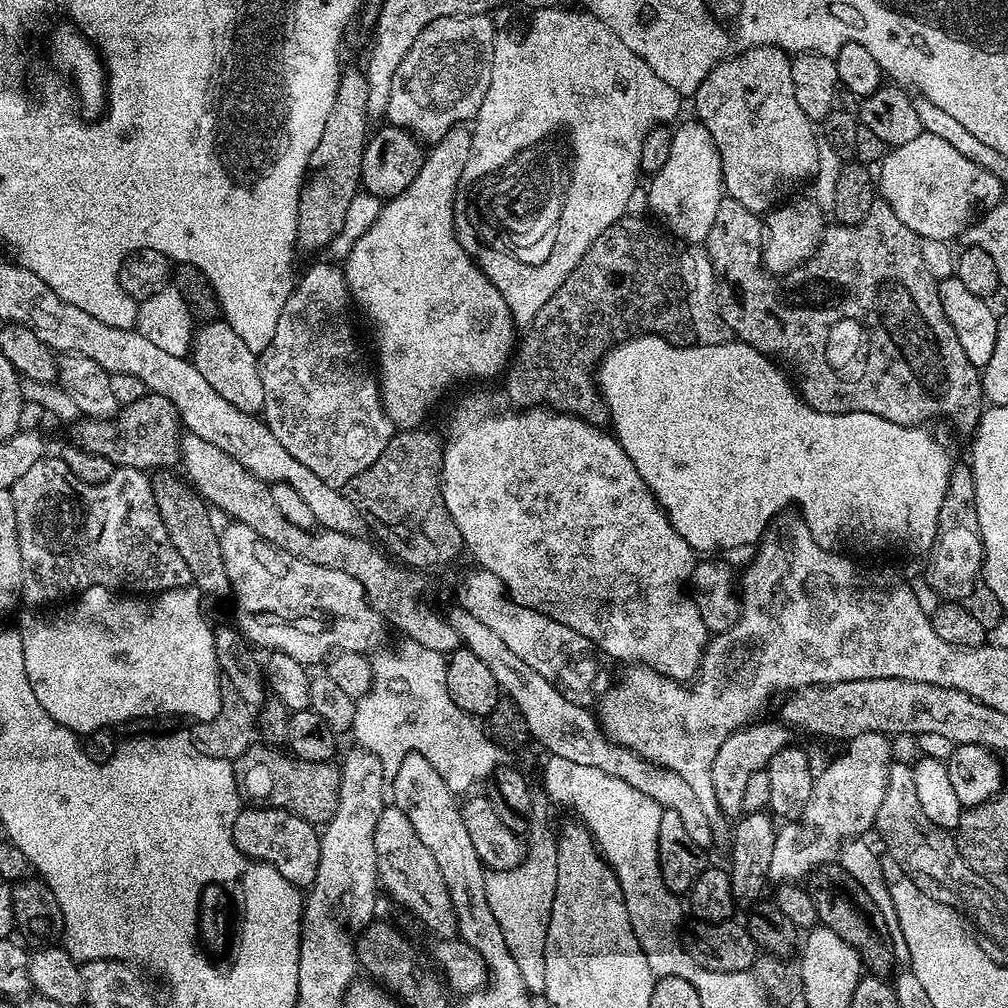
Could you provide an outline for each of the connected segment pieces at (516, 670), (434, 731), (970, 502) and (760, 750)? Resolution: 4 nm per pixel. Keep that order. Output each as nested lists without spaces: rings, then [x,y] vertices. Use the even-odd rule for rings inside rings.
[[[452,606],[448,616],[446,612],[446,622],[460,635],[463,647],[478,654],[478,658],[482,658],[482,662],[490,666],[494,682],[498,682],[501,693],[514,701],[518,710],[522,710],[529,737],[533,741],[537,740],[545,748],[545,753],[566,758],[566,762],[578,762],[580,766],[594,766],[594,770],[602,770],[602,774],[610,774],[614,778],[622,778],[622,782],[630,782],[634,790],[642,790],[642,794],[654,798],[661,809],[674,810],[674,814],[682,818],[682,826],[686,826],[686,834],[690,834],[697,848],[708,850],[708,847],[713,847],[714,837],[710,822],[702,810],[702,802],[698,802],[694,789],[682,778],[678,778],[678,774],[651,764],[648,760],[642,760],[638,753],[609,740],[593,713],[591,716],[582,705],[567,700],[572,698],[565,695],[553,681],[542,678],[538,670],[526,666],[526,662],[522,662],[522,658],[518,658],[518,654],[514,654],[514,650],[510,650],[510,646],[506,646],[506,642],[502,642],[498,634],[494,634],[494,630],[487,628],[483,622],[478,622],[478,618],[474,618],[474,614],[470,614],[465,608]]]
[[[405,639],[403,643],[397,652],[377,651],[371,657],[375,681],[371,692],[356,700],[351,735],[356,735],[356,740],[360,743],[357,745],[363,751],[374,754],[380,760],[388,760],[388,764],[396,764],[396,744],[404,744],[404,748],[411,752],[422,754],[422,758],[426,758],[434,766],[434,770],[442,774],[446,786],[450,786],[452,792],[471,793],[475,789],[472,787],[479,780],[484,780],[487,776],[489,779],[500,767],[502,749],[481,725],[480,728],[476,725],[479,724],[477,717],[471,716],[469,712],[456,712],[456,708],[452,708],[454,698],[450,698],[450,690],[446,686],[447,659],[441,653],[418,646],[413,640]]]
[[[957,467],[948,481],[948,489],[940,507],[936,541],[930,549],[932,561],[928,564],[928,584],[945,601],[949,601],[952,596],[970,594],[970,574],[978,572],[980,568],[980,538],[978,532],[974,532],[974,522],[978,522],[978,514],[972,473],[967,467]],[[956,532],[960,532],[960,536]]]
[[[753,722],[743,728],[738,728],[718,750],[718,758],[714,760],[712,767],[712,781],[716,797],[720,803],[724,815],[736,818],[741,815],[744,806],[744,791],[746,782],[750,782],[750,774],[765,771],[770,763],[783,748],[789,747],[790,735],[787,727],[776,724],[760,724]]]

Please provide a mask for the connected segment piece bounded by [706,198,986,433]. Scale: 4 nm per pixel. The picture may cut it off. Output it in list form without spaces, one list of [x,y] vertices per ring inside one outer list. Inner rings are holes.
[[[724,198],[718,206],[718,212],[714,217],[714,224],[710,227],[706,241],[706,253],[712,260],[713,269],[728,284],[736,287],[740,296],[721,295],[718,300],[718,316],[724,320],[725,329],[737,332],[739,339],[756,348],[765,356],[772,358],[781,356],[786,363],[792,364],[794,371],[800,375],[798,391],[804,397],[804,401],[814,410],[829,412],[830,414],[846,414],[847,412],[865,412],[866,414],[878,414],[895,424],[907,424],[909,426],[924,426],[927,420],[953,420],[962,431],[971,433],[979,424],[982,413],[986,408],[984,387],[980,384],[981,369],[972,365],[970,358],[966,358],[961,344],[958,342],[958,334],[954,334],[954,326],[946,318],[940,301],[940,289],[938,281],[932,277],[926,268],[925,259],[922,256],[922,240],[915,232],[910,230],[893,212],[889,204],[877,202],[873,204],[870,214],[860,224],[837,223],[836,228],[825,227],[815,252],[791,272],[785,272],[779,278],[764,267],[764,230],[765,225],[761,217],[755,212],[746,210],[738,201]]]

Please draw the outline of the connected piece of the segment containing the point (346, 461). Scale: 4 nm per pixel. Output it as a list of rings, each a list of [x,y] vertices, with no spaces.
[[[327,263],[314,265],[301,280],[299,277],[290,298],[286,298],[286,306],[282,306],[278,330],[274,330],[274,338],[270,338],[264,351],[259,353],[258,363],[264,395],[262,419],[270,434],[274,434],[302,466],[318,474],[322,482],[343,489],[350,478],[362,474],[362,470],[386,450],[386,442],[390,442],[394,434],[394,425],[380,401],[377,377],[373,369],[371,372],[364,365],[364,356],[348,317],[350,293],[344,273],[335,263]]]

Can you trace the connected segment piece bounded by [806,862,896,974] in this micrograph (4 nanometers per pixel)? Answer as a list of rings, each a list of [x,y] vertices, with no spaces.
[[[840,862],[823,864],[817,868],[807,877],[806,889],[813,899],[819,923],[838,934],[842,942],[849,944],[869,973],[888,974],[884,972],[893,971],[892,963],[896,956],[892,953],[892,940],[888,937],[888,924],[884,921],[885,909],[879,908],[874,898],[866,894],[862,885],[847,873]]]

